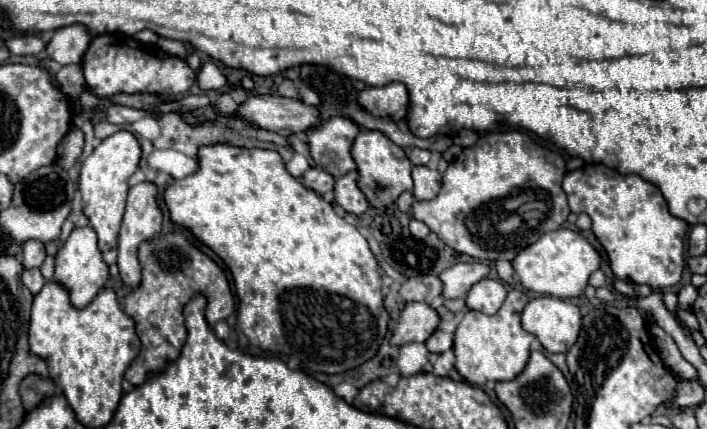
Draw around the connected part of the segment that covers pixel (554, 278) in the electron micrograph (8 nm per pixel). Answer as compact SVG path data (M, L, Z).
M557 229L545 233L537 243L529 245L515 257L515 269L517 275L521 277L523 287L541 295L553 295L561 299L583 295L585 287L589 285L591 273L597 271L599 267L601 267L601 255L581 233L571 229Z

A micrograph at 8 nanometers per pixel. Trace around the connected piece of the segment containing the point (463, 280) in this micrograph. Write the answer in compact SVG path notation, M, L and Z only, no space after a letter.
M481 261L457 263L439 275L439 279L443 281L443 297L445 299L463 297L475 283L479 283L487 275L489 275L489 267L483 265Z

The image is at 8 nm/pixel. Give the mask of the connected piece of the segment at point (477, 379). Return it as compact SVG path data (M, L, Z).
M509 291L503 307L495 315L485 315L481 311L467 311L455 331L455 369L461 377L465 377L471 385L485 385L487 381L511 381L529 359L529 347L533 343L533 335L523 331L521 313L529 303L529 297L523 291Z

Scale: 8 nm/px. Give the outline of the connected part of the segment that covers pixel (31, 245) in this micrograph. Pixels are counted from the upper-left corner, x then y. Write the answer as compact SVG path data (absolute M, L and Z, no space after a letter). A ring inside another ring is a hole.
M31 239L31 241L23 243L23 265L25 265L25 269L41 267L41 263L45 261L45 257L47 257L45 245L39 243L37 239Z

